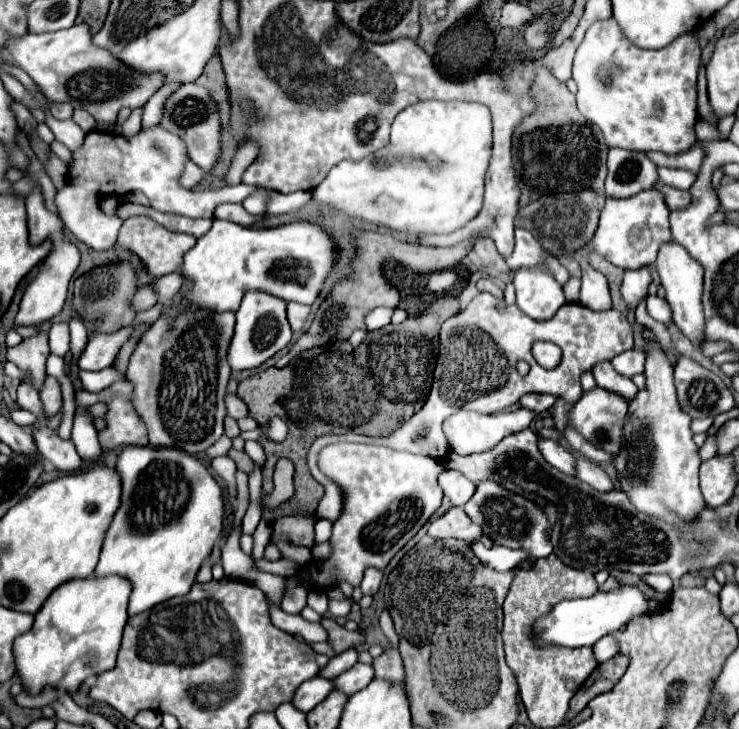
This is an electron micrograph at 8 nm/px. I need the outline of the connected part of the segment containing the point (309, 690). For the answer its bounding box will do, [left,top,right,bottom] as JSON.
[292,676,334,712]

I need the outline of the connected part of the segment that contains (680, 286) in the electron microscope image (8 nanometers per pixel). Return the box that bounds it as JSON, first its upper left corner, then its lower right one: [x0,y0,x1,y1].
[654,242,708,348]

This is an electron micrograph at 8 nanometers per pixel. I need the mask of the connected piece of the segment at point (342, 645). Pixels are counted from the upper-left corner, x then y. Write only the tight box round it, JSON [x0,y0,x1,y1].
[320,618,364,654]

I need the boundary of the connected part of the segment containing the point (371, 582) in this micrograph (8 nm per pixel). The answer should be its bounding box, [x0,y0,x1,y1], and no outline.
[360,568,382,596]

